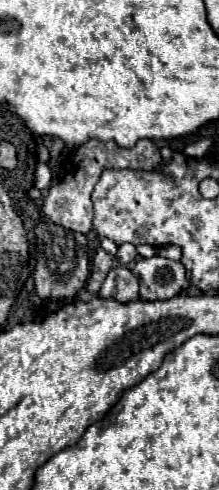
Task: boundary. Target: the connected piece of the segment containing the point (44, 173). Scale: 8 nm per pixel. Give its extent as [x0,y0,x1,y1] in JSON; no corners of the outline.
[34,162,51,190]

